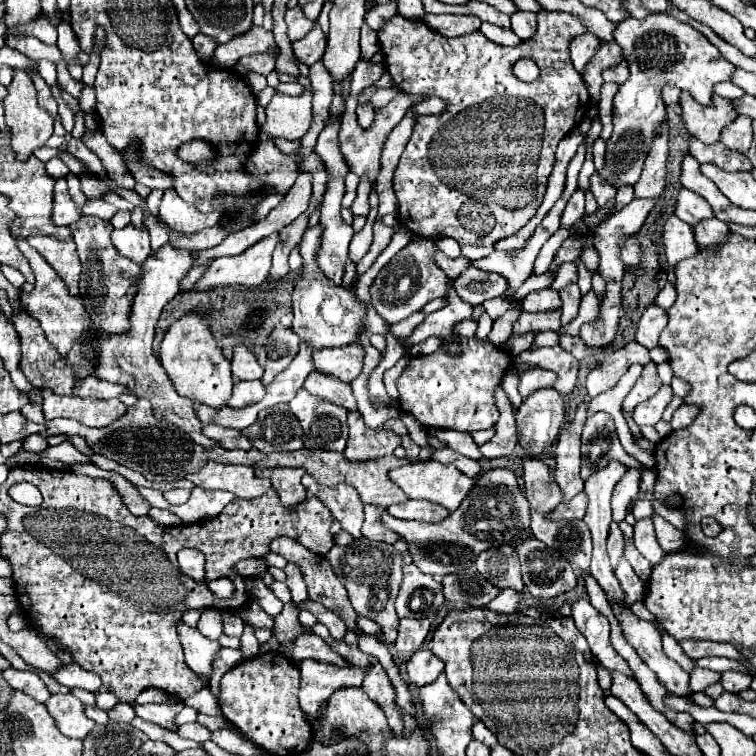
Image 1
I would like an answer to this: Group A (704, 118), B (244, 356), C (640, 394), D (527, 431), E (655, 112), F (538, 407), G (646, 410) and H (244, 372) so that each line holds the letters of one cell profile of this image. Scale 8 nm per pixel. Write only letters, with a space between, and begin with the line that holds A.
A
B H
C
D F
E
G

